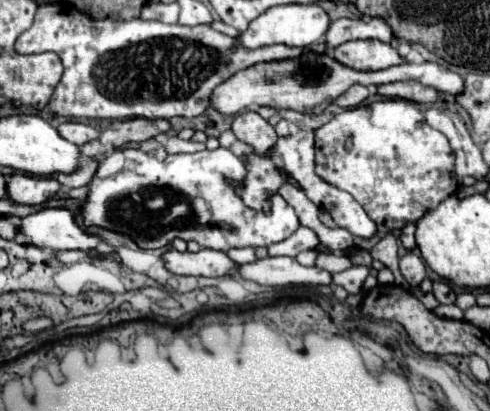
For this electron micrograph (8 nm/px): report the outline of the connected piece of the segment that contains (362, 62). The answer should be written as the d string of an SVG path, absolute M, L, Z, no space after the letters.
M356 39L346 41L334 49L336 61L360 71L378 71L392 65L400 65L402 57L398 51L378 39Z

